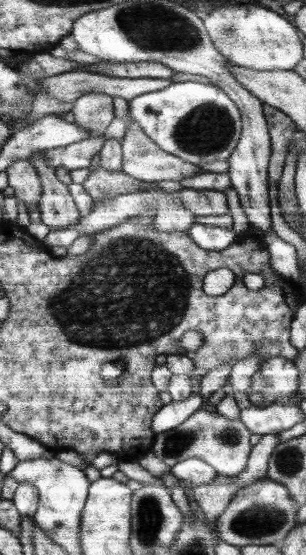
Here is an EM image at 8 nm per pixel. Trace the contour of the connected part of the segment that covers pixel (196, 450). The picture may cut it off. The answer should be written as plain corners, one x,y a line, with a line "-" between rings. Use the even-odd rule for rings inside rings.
201,407
181,425
156,434
152,452
170,468
190,457
197,457
212,465
217,473
234,476
240,474
247,467
252,450
252,445
249,442
251,434
240,418
228,419
218,414
217,411
209,412

